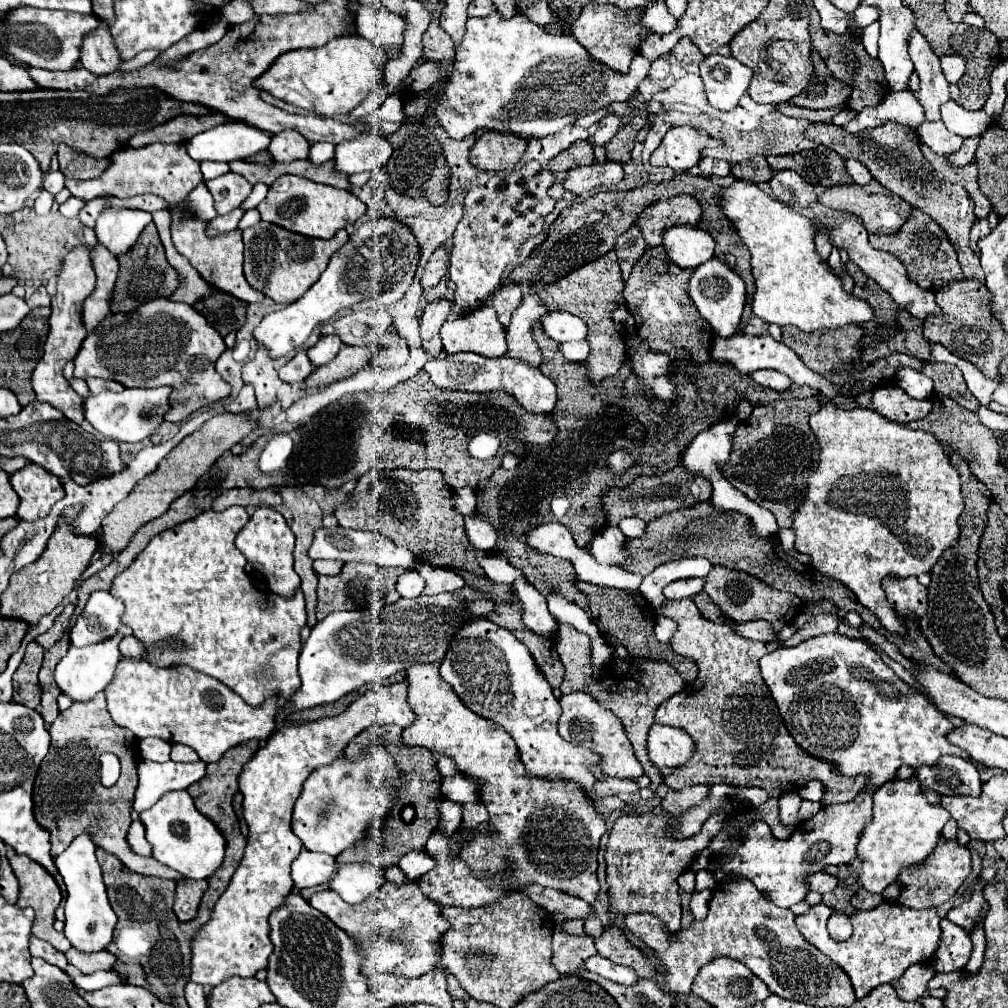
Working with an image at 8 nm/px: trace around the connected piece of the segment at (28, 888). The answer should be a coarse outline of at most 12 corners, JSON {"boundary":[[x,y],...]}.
{"boundary":[[7,849],[19,881],[17,907],[35,911],[33,935],[67,953],[55,911],[63,899],[53,875]]}

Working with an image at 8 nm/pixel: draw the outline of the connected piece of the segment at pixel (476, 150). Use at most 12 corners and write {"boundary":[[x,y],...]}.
{"boundary":[[483,131],[471,163],[485,171],[511,171],[527,139]]}

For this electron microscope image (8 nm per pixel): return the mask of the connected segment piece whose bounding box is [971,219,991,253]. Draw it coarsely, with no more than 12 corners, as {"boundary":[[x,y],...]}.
{"boundary":[[979,219],[971,229],[971,249],[979,253],[977,241],[991,227],[987,219]]}

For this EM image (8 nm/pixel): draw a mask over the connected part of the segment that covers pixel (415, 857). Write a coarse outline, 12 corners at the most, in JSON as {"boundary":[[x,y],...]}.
{"boundary":[[425,849],[409,851],[399,867],[409,879],[419,879],[433,867]]}

